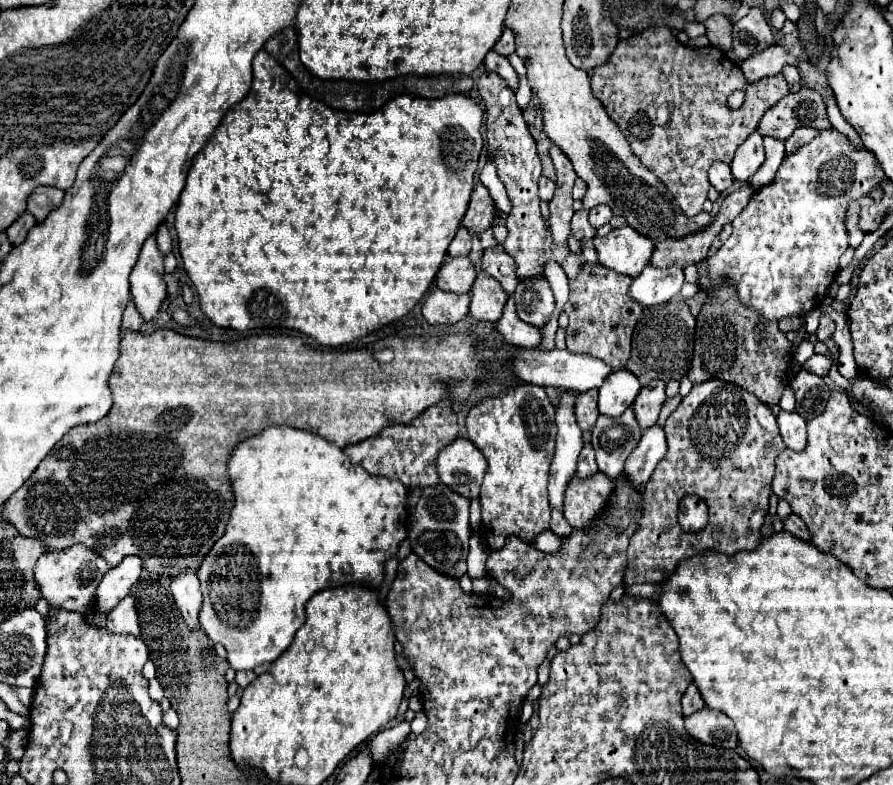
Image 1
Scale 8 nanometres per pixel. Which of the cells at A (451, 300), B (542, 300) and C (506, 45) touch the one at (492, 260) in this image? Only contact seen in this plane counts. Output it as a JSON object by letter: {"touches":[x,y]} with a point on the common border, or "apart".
{"A":"apart","B":{"touches":[516,288]},"C":"apart"}

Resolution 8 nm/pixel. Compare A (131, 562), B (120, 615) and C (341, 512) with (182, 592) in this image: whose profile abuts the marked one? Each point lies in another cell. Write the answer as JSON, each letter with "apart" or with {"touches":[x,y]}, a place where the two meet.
{"A":"apart","B":"apart","C":{"touches":[201,597]}}

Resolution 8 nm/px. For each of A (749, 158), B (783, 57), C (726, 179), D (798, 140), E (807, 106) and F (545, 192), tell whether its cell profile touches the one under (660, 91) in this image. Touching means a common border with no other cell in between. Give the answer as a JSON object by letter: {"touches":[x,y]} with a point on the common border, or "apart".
{"A":{"touches":[740,145]},"B":{"touches":[744,74]},"C":{"touches":[710,166]},"D":"apart","E":{"touches":[768,108]},"F":"apart"}

